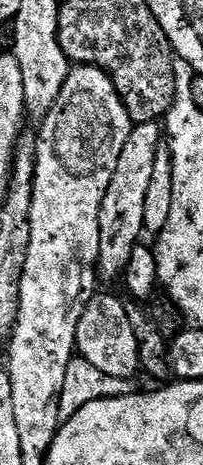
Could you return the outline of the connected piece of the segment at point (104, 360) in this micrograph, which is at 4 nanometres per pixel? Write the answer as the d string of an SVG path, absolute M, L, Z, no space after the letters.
M104 293L95 295L80 319L79 329L76 330L76 343L78 356L85 358L105 375L123 380L138 378L143 360L139 355L138 337L131 325L125 301Z

